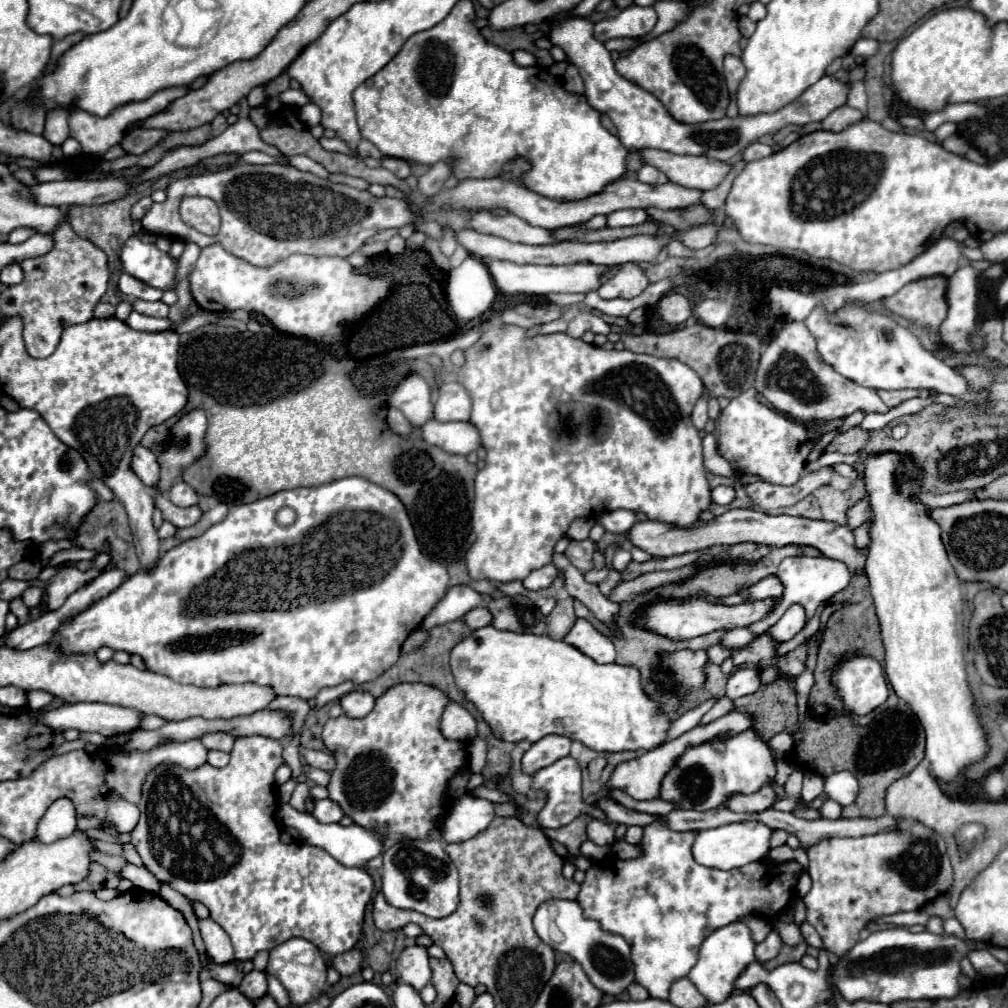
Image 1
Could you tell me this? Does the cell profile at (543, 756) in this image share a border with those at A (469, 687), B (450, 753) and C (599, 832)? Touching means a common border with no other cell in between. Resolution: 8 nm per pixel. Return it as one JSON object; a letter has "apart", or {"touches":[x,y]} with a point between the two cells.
{"A":{"touches":[553,734]},"B":"apart","C":"apart"}

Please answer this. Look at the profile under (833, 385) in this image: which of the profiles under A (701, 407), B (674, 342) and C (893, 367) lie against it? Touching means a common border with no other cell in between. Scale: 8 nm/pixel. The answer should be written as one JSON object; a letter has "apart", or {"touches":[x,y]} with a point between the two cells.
{"A":"apart","B":{"touches":[757,366]},"C":{"touches":[832,366]}}

